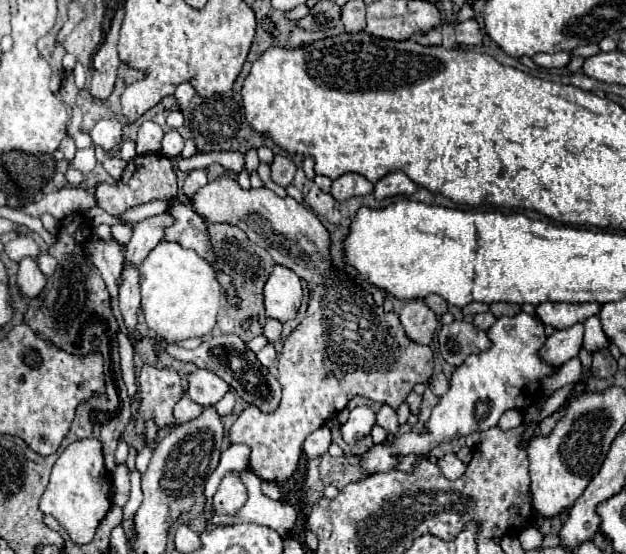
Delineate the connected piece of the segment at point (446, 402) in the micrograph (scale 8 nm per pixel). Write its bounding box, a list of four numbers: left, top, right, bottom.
[357,312,555,474]

